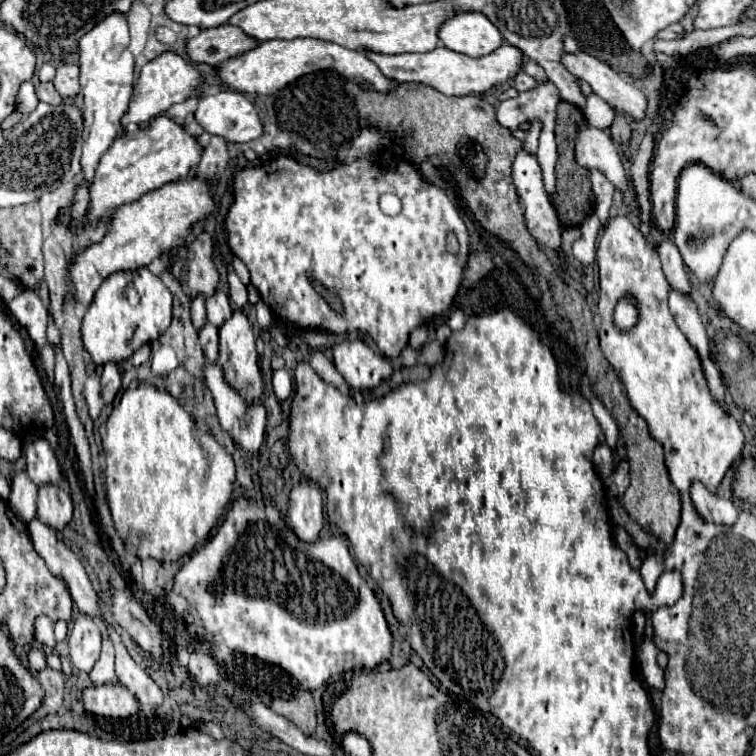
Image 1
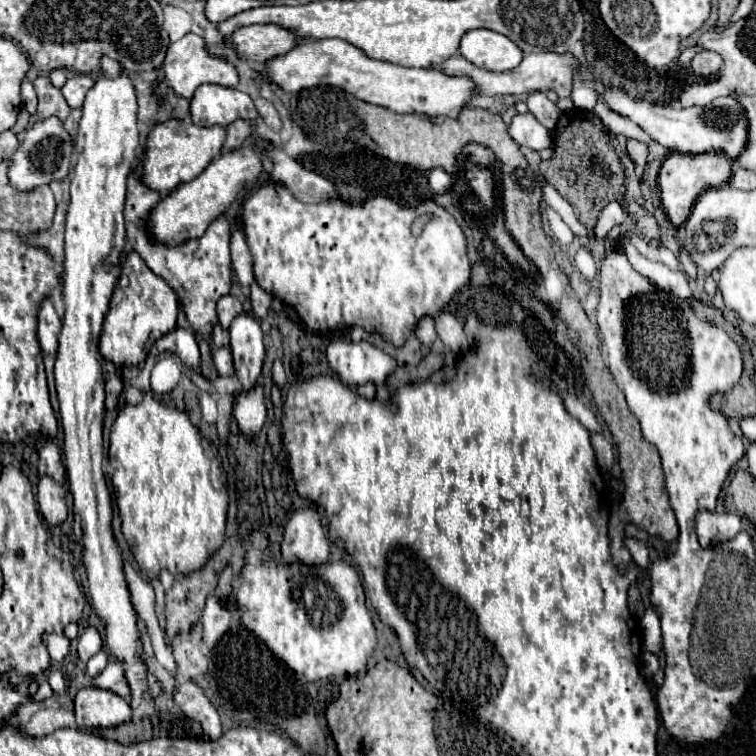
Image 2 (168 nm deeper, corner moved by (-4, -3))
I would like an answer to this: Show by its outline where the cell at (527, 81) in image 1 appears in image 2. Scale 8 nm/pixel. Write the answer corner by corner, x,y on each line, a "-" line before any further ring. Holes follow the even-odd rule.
542,91
530,93
526,105
528,105
528,111
530,111
544,127
554,129
558,117
560,117
560,111
558,111
558,107
546,97
546,93
542,93

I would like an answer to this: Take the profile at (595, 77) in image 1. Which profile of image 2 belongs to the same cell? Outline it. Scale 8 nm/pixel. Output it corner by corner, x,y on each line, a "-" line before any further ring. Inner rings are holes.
604,89
602,95
612,111
634,121
668,151
686,155
724,151
732,161
736,161
740,153
746,149
748,117
740,101
734,97
718,97
708,107
680,107
680,105
664,107
664,105
650,105
648,101
634,101
632,97
626,97
622,89

